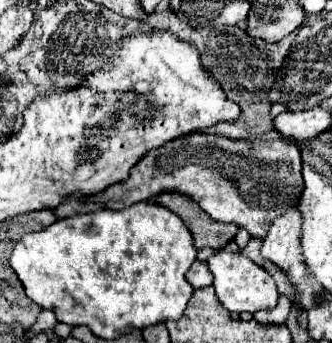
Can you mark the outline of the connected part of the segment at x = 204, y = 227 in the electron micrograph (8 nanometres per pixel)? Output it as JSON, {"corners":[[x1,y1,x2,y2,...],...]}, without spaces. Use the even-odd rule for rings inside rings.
{"corners":[[177,191,161,193,161,195,157,195,155,201,159,205,171,209,185,221,185,225,193,233,197,249,203,249,203,247,223,249,235,237,235,233,239,229,235,223,221,223,215,219,209,219,209,215,205,215,205,211,201,211,201,207,197,207,197,203,193,203,193,199,189,199,187,195,181,195]]}

